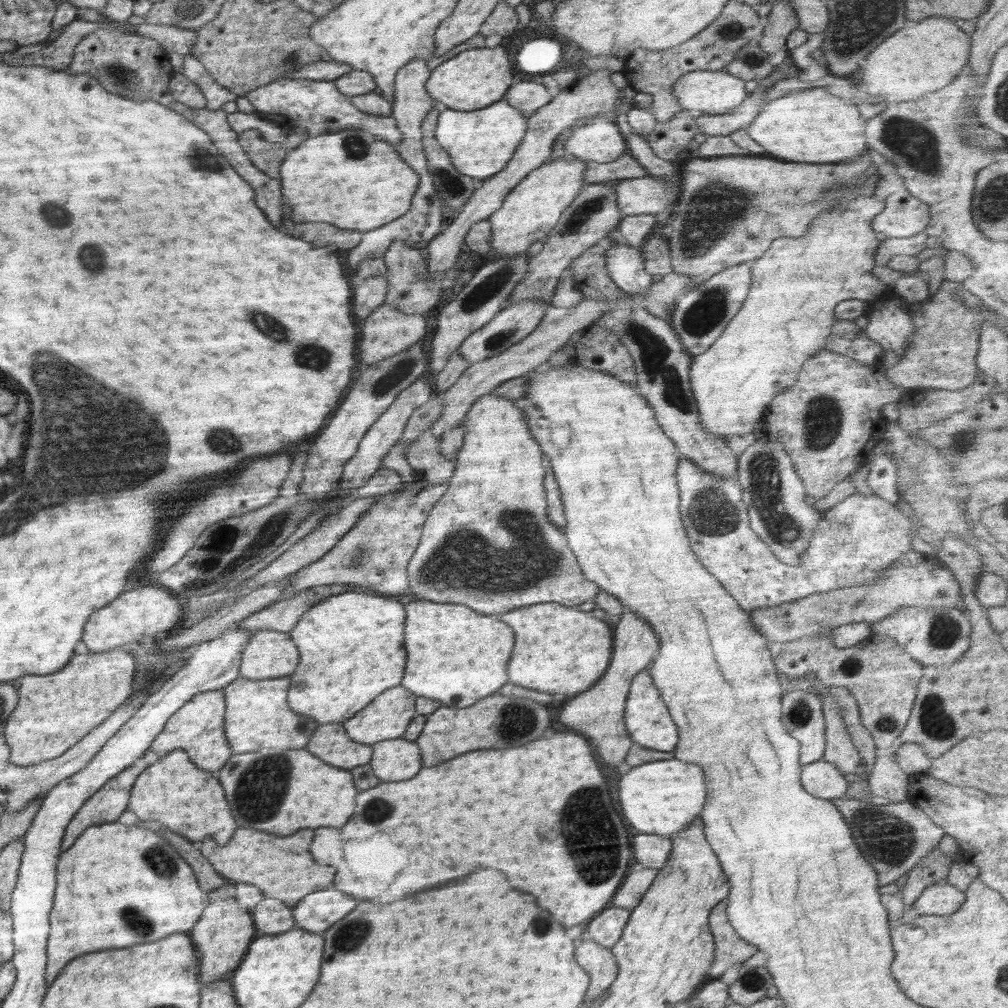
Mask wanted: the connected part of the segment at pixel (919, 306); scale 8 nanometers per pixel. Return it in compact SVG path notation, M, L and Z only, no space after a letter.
M945 280L938 292L931 294L920 303L910 304L908 312L912 314L914 333L910 335L910 347L906 355L893 367L886 369L886 375L892 383L911 390L942 389L957 391L972 384L980 374L975 363L980 346L982 319L991 316L988 312L978 312L954 298L954 290L962 284Z

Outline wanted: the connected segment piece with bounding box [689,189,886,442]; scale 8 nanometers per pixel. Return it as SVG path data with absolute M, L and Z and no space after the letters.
M852 191L842 193L842 200L840 205L836 205L836 208L825 212L825 214L819 214L817 218L814 218L810 222L808 231L802 235L802 237L790 238L790 237L778 237L772 241L772 244L765 248L765 251L757 259L752 262L751 268L751 286L748 296L742 304L742 308L736 313L736 316L727 324L724 332L718 337L718 340L705 350L693 357L692 364L690 365L690 384L692 386L692 394L694 394L694 400L696 400L696 406L698 406L699 422L702 424L702 428L706 432L710 432L712 436L720 436L724 442L728 442L730 438L742 438L744 434L752 432L756 422L760 420L760 416L764 414L764 410L768 408L766 404L770 404L770 400L782 392L784 388L790 388L796 380L796 376L800 373L802 365L812 357L814 353L818 353L820 349L824 349L826 344L826 338L832 333L832 325L834 325L834 307L843 300L850 299L862 299L870 301L876 297L884 295L883 284L879 282L873 274L871 274L872 268L874 268L874 257L876 256L876 249L880 246L880 240L878 240L877 232L872 229L871 222L880 212L884 211L886 202L876 198L874 191L872 193L855 192Z

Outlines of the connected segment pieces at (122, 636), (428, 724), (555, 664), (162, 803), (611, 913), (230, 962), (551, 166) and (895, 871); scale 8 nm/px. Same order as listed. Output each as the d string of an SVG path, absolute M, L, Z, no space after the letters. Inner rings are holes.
M160 585L139 587L124 593L107 607L92 614L84 628L83 642L90 652L117 648L128 652L142 644L153 644L154 635L159 632L170 633L184 620L182 608L170 589Z
M492 694L468 708L457 709L442 705L432 714L427 715L423 731L418 735L415 743L420 749L422 764L424 766L436 766L444 760L456 758L460 754L482 748L516 748L522 744L528 744L542 736L542 732L548 728L552 716L550 712L532 700L518 698L518 696L502 696ZM540 718L540 722L532 720Z
M540 603L517 608L507 613L498 614L498 620L508 624L515 633L515 646L508 662L508 678L514 684L528 686L542 692L566 694L560 698L572 698L580 692L589 690L610 666L613 654L613 637L610 623L594 617L594 614L582 612L577 607L567 607L558 603Z
M176 749L159 758L156 763L148 765L147 770L144 770L135 783L127 810L134 812L141 820L158 820L170 830L174 830L174 833L178 833L192 842L212 838L218 844L223 845L232 838L234 830L238 830L238 824L232 818L230 806L224 798L224 789L220 786L217 772L198 768L182 749Z
M610 907L585 923L585 929L579 941L592 940L598 945L612 948L612 945L622 936L631 910Z
M230 885L208 892L206 896L209 896L208 904L202 911L200 920L188 931L188 935L200 957L199 980L201 984L212 984L212 980L230 978L240 966L254 939L255 928L250 910L232 897Z
M569 155L560 156L531 171L514 189L510 190L510 194L504 198L502 207L487 219L492 225L492 238L490 238L492 254L488 254L485 258L486 262L502 257L526 255L531 244L545 240L559 222L563 211L586 186L587 169L587 162L584 159Z
M845 796L831 801L848 824L858 850L876 871L880 887L908 874L945 834L941 826L908 800L874 805L867 798L856 800Z

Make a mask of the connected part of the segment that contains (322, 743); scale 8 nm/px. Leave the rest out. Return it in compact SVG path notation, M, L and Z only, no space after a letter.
M336 721L316 728L305 749L323 762L346 770L369 764L373 756L372 745L353 741L343 723Z

